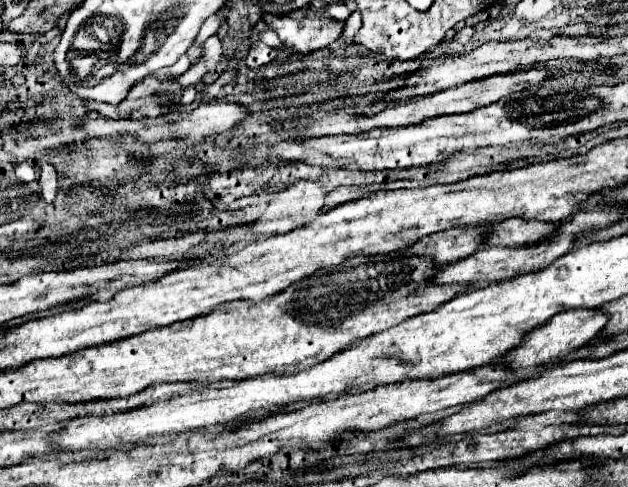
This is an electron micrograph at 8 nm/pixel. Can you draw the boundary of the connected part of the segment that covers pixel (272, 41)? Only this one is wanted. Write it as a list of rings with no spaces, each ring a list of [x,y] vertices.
[[[273,30],[262,32],[259,35],[260,40],[271,48],[287,50],[285,45],[279,39],[277,33]]]

